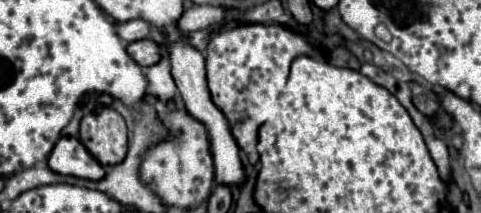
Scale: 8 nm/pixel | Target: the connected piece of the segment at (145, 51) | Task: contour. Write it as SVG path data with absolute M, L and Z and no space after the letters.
M149 38L127 44L127 52L129 52L131 58L133 58L139 66L143 66L143 68L153 66L153 64L157 64L157 62L161 60L159 44L153 42L153 40L149 40Z

